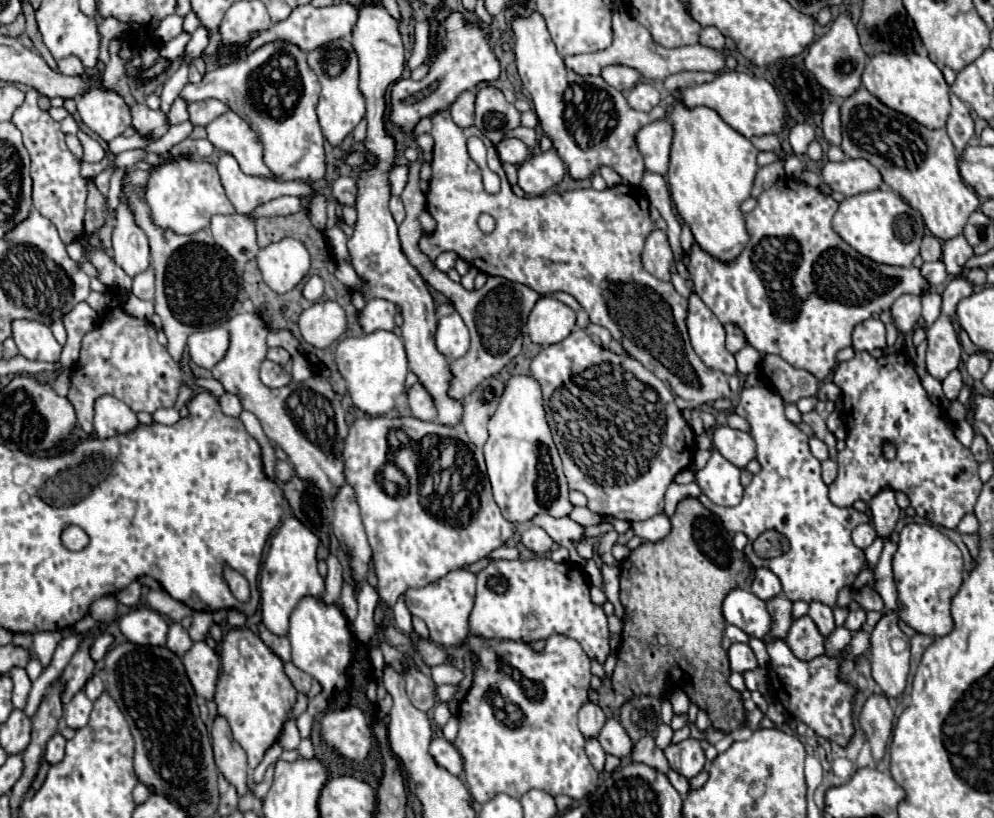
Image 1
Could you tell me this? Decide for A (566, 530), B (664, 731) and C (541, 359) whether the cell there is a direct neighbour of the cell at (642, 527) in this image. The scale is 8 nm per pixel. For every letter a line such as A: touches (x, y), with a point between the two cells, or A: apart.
A: apart
B: apart
C: touches (647, 519)

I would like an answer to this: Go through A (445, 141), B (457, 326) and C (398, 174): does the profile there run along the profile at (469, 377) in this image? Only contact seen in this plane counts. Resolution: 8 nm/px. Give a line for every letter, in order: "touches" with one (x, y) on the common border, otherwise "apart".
A: touches (517, 282)
B: touches (468, 333)
C: touches (406, 180)

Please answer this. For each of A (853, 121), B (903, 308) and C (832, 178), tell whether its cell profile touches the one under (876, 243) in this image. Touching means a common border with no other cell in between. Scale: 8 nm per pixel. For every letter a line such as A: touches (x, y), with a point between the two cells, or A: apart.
A: touches (908, 204)
B: apart
C: touches (864, 192)

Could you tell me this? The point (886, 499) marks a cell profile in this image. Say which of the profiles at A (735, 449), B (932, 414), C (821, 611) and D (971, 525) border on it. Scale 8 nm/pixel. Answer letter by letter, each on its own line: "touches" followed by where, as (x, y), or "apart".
A: apart
B: touches (881, 491)
C: apart
D: apart

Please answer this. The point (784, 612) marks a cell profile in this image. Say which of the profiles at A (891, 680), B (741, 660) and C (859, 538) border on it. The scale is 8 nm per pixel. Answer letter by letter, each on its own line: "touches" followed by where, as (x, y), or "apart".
A: apart
B: apart
C: apart

